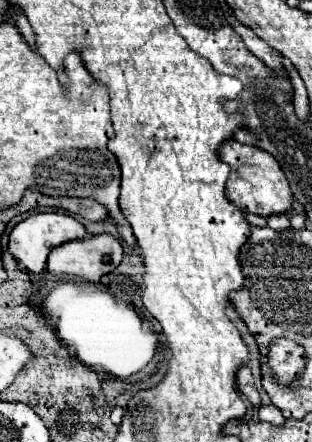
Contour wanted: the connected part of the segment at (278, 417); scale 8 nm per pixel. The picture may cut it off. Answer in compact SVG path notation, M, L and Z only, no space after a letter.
M274 404L260 406L258 416L260 416L262 422L270 422L270 424L276 424L276 426L282 426L284 424L284 416L282 416L282 412Z

